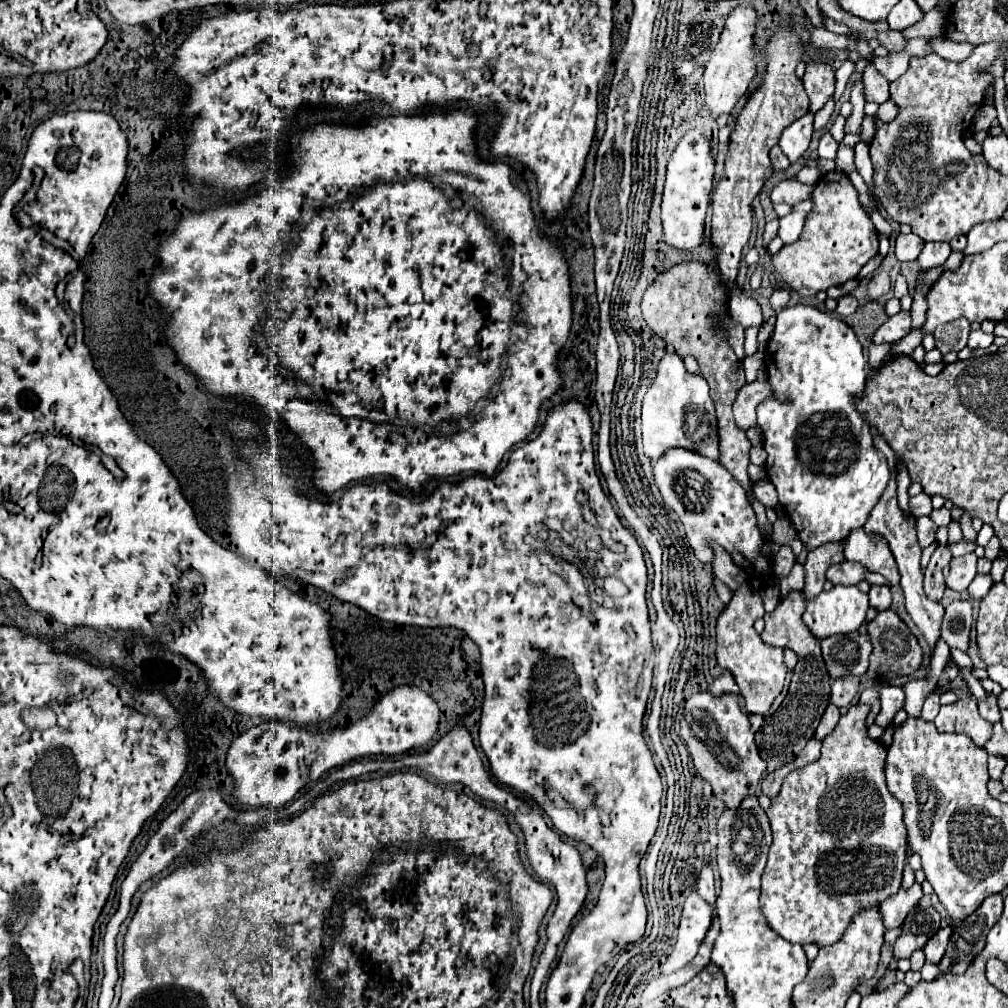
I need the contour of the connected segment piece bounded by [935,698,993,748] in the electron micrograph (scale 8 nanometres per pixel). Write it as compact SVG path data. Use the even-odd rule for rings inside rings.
M959 698L957 702L953 702L949 706L941 706L941 710L935 718L935 726L941 732L965 734L981 748L993 734L993 724L981 718L981 714L977 710L977 702L973 698L967 698L967 700Z

